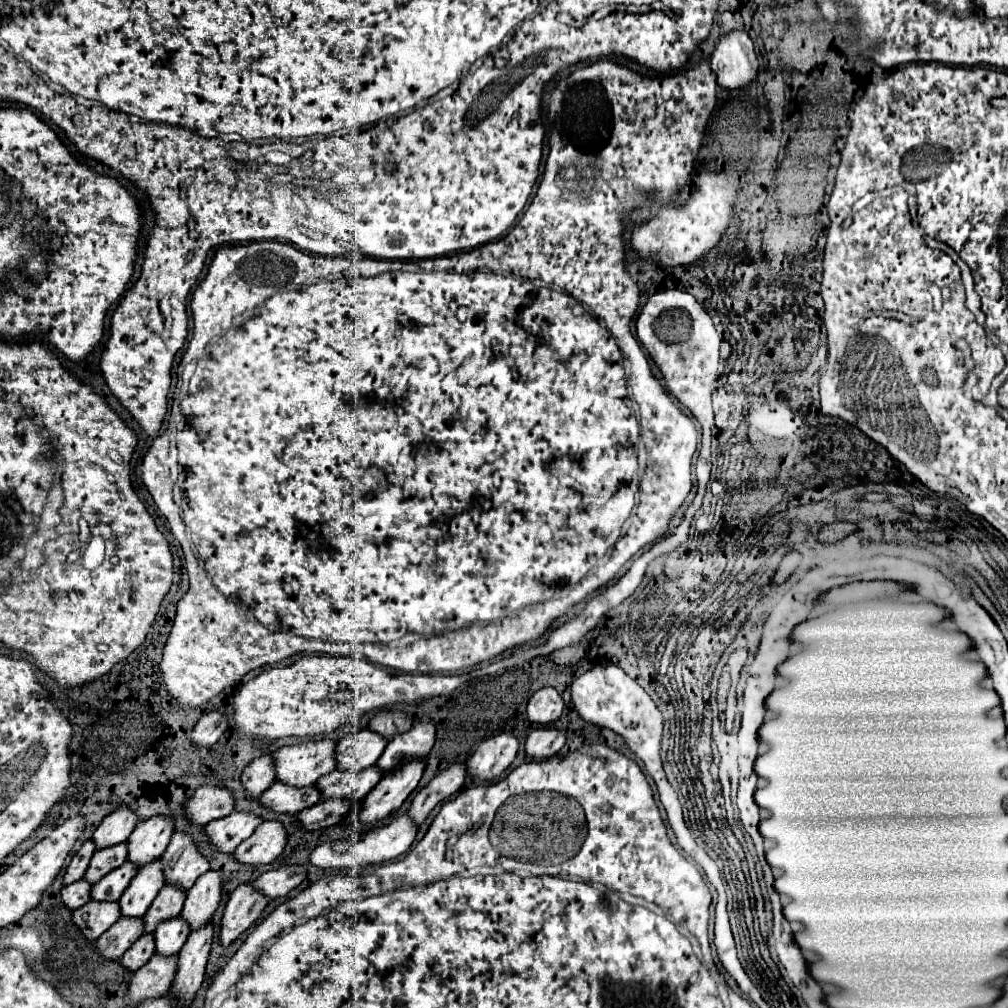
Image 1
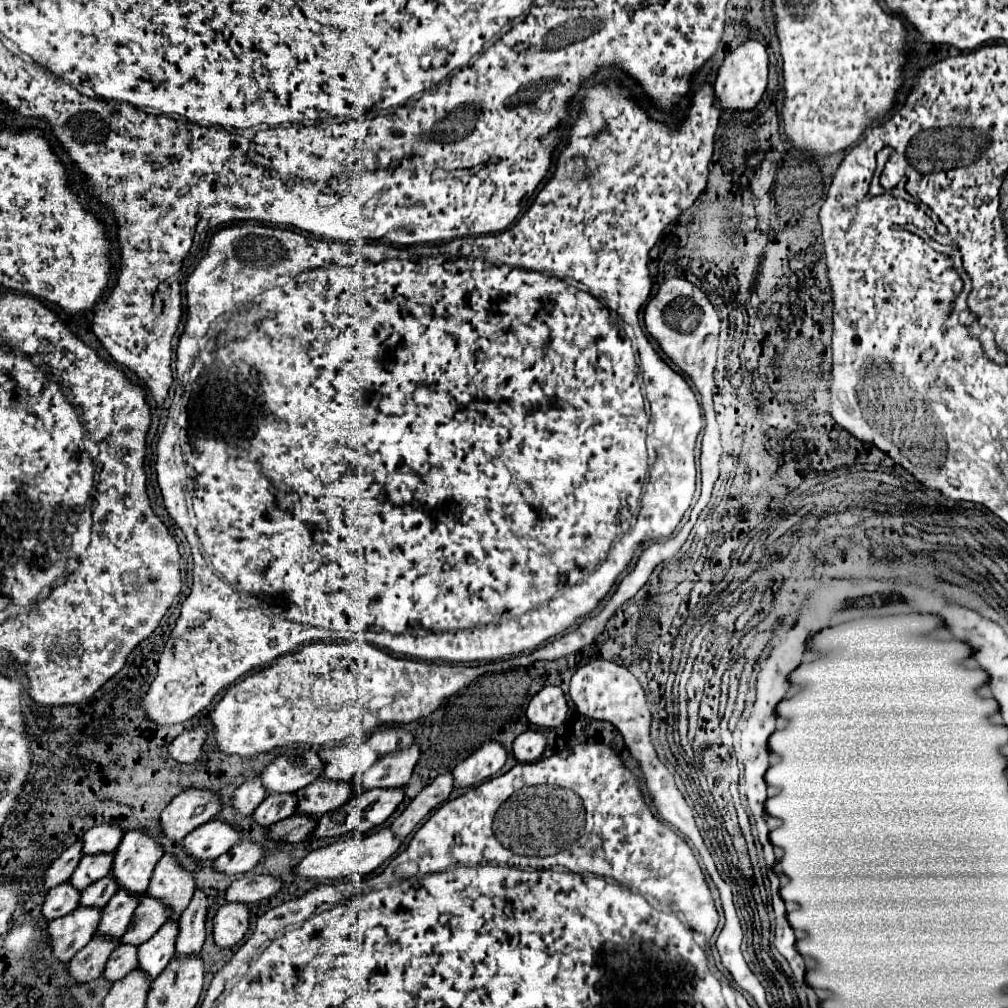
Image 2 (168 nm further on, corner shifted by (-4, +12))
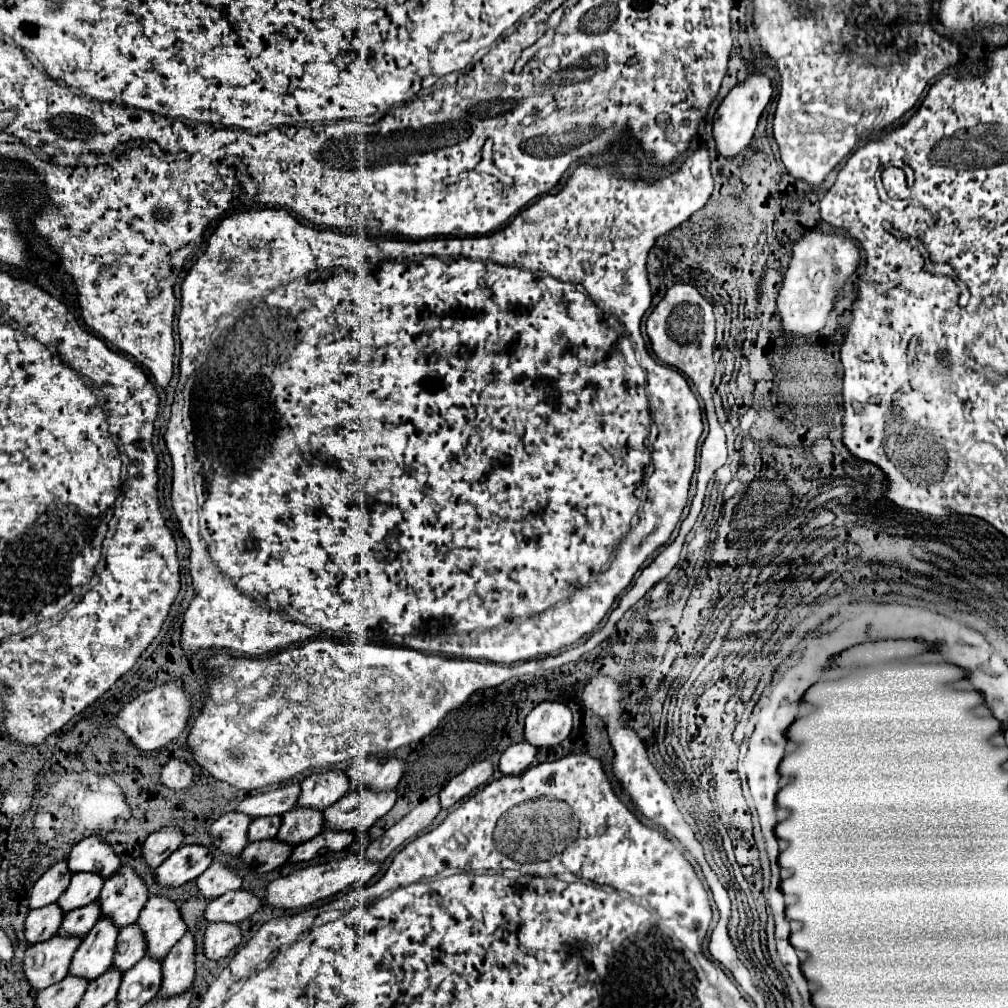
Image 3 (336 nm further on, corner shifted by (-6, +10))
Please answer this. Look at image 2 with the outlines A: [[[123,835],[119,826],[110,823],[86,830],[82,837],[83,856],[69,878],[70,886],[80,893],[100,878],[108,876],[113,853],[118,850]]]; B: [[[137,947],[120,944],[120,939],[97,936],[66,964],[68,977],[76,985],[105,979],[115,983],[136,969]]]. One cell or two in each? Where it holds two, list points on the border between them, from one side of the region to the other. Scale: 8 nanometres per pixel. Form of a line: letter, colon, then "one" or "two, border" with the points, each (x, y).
A: two, border (112, 854), (109, 852), (83, 855)
B: two, border (119, 942), (106, 960), (101, 977)

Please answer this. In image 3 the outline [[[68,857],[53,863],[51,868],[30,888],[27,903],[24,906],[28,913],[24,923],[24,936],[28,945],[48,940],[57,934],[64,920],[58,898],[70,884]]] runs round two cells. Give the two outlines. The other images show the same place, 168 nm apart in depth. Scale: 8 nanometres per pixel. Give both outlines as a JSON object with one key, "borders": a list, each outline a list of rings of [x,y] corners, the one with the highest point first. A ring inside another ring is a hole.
{"borders":[[[[68,857],[53,863],[51,868],[48,868],[47,872],[30,888],[26,896],[29,896],[29,900],[27,900],[27,903],[24,901],[25,908],[30,910],[47,906],[52,902],[57,903],[61,894],[67,890],[71,876]]],[[[56,902],[28,910],[24,923],[24,936],[28,945],[48,940],[57,934],[65,913]]]]}

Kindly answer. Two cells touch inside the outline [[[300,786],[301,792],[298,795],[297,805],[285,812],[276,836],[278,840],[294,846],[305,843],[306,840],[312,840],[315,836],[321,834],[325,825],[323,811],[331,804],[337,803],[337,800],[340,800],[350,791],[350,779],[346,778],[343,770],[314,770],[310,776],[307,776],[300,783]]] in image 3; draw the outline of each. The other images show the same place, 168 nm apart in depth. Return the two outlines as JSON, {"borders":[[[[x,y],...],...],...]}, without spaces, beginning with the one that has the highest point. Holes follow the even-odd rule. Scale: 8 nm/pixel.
{"borders":[[[[314,770],[310,776],[300,783],[301,792],[298,795],[298,807],[311,807],[318,811],[337,803],[350,791],[350,779],[343,770]]],[[[295,805],[282,817],[281,827],[276,837],[282,842],[298,846],[321,834],[324,825],[323,811]]]]}

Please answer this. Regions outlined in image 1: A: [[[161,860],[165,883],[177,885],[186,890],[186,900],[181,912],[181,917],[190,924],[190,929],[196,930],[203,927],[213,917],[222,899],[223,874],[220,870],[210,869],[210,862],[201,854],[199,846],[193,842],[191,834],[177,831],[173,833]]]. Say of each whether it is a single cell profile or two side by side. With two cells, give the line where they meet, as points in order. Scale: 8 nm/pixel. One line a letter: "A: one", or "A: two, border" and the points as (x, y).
A: two, border (210, 869), (207, 869), (186, 891)

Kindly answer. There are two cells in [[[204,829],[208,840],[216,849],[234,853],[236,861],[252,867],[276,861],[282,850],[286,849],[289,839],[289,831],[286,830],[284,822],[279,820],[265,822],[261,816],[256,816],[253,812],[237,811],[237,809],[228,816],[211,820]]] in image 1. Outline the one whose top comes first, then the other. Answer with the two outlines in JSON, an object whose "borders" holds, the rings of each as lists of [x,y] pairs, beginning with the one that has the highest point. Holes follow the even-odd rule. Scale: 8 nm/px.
{"borders":[[[[236,809],[228,816],[211,820],[205,826],[204,831],[216,849],[234,853],[236,846],[250,838],[262,822],[264,821],[261,816],[256,816],[250,811],[237,811]]],[[[267,820],[254,830],[252,836],[241,842],[234,850],[234,858],[248,866],[267,865],[276,861],[286,849],[289,831],[284,822]]]]}

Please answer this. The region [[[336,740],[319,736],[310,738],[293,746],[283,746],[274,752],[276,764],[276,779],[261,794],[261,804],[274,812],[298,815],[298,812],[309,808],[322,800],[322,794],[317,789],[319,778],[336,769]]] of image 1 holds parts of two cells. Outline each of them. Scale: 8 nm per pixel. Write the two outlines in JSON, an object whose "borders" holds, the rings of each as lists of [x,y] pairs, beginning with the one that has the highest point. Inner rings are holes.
{"borders":[[[[319,736],[274,752],[276,779],[290,786],[309,786],[336,769],[336,740]]],[[[274,779],[271,786],[261,794],[261,804],[274,812],[298,815],[298,812],[309,808],[322,800],[322,794],[316,784],[297,787]]]]}

